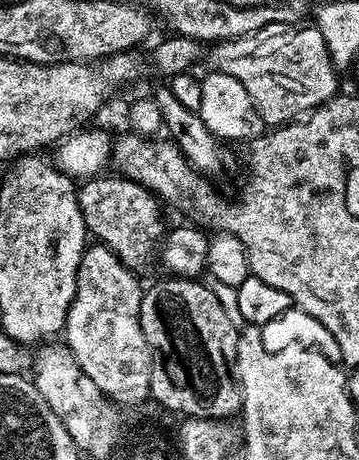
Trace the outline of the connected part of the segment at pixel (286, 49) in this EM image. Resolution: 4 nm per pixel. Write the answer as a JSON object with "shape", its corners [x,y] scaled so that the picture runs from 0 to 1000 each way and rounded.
{"shape":[[[755,52],[685,80],[607,87],[579,107],[579,146],[677,178],[677,196],[719,226],[744,274],[802,270],[942,207],[944,152],[928,141],[911,91],[900,91],[900,74],[880,57],[850,59]]]}

